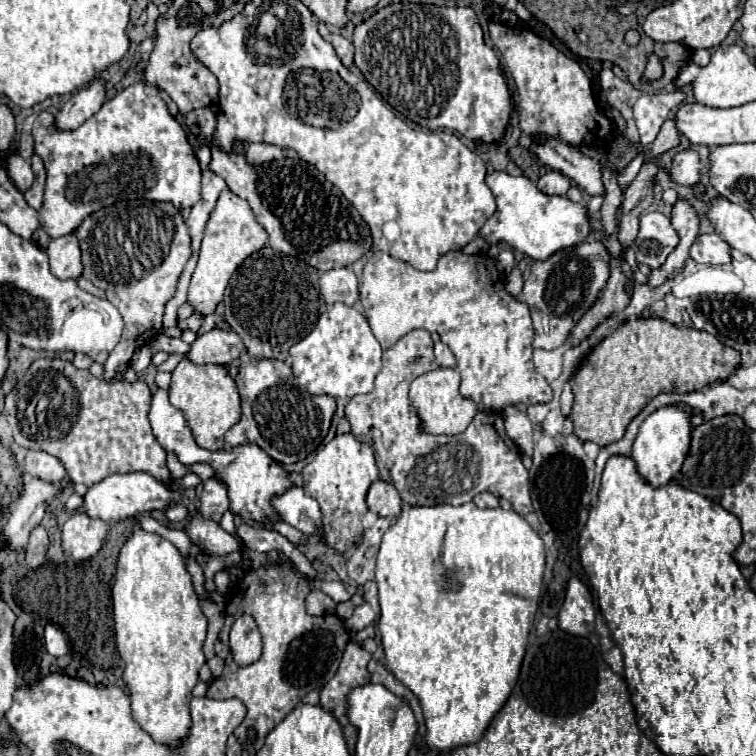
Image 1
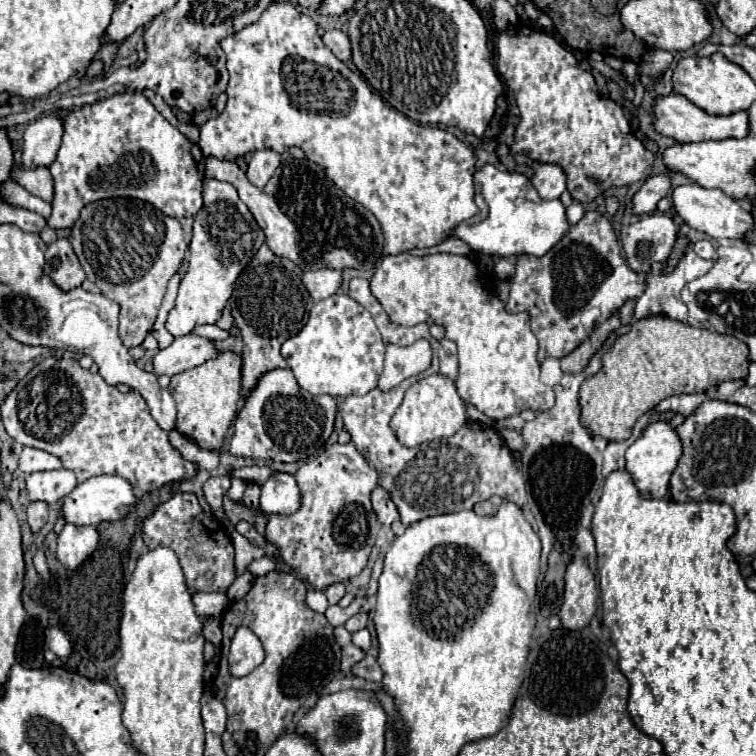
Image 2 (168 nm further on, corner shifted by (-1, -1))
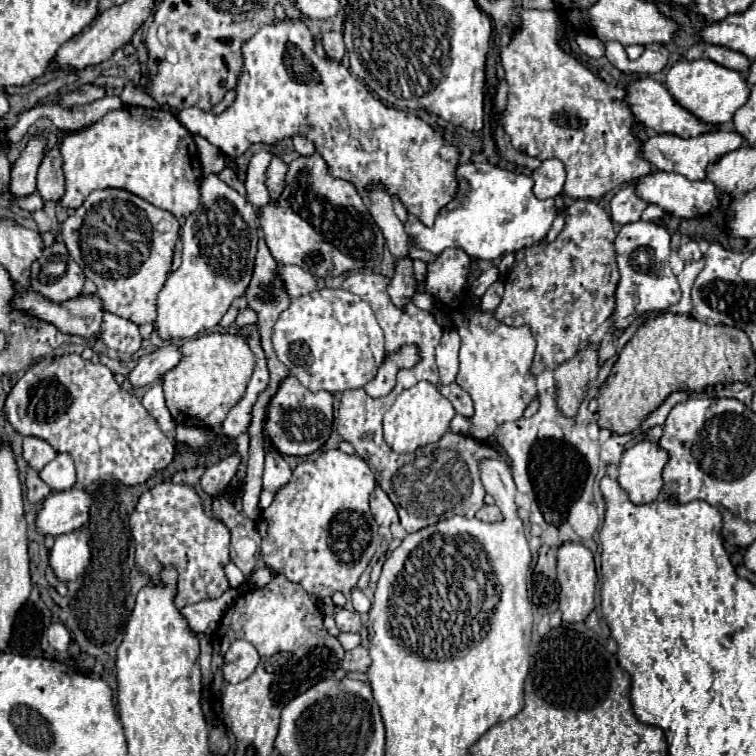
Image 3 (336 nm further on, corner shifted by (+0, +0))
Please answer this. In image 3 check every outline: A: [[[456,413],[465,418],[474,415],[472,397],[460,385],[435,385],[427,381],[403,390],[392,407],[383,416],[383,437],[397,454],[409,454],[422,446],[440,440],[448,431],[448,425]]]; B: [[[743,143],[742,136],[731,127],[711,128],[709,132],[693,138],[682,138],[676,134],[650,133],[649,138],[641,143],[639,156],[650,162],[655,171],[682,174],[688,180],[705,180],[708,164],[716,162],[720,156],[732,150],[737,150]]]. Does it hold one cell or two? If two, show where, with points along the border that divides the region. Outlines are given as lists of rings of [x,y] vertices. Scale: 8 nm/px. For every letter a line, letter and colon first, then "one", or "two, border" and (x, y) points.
A: two, border (437, 385), (438, 390), (449, 401), (456, 412)
B: one

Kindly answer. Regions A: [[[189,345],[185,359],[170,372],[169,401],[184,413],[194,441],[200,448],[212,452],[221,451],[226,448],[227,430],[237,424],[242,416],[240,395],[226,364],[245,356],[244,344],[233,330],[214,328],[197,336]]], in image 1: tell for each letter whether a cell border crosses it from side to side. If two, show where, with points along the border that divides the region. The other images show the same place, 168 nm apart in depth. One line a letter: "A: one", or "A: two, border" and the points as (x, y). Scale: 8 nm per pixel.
A: two, border (185, 359), (187, 358), (193, 363), (198, 364), (219, 363), (225, 365)

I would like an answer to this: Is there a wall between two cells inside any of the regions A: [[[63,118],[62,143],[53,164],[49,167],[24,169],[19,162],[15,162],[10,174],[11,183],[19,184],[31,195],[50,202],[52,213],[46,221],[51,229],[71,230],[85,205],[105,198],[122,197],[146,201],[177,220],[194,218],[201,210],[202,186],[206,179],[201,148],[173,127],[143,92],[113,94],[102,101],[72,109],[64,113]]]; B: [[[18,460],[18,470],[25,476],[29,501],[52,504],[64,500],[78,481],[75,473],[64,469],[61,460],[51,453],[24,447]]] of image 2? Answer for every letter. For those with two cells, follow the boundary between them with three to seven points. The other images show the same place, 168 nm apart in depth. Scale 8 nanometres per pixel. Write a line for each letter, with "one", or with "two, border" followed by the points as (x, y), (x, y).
A: two, border (48, 167), (53, 188), (51, 202)
B: two, border (62, 468), (35, 471), (24, 475)

